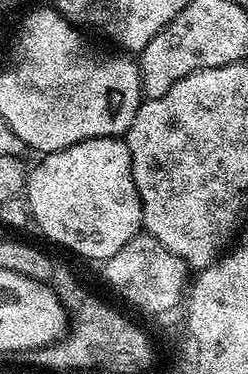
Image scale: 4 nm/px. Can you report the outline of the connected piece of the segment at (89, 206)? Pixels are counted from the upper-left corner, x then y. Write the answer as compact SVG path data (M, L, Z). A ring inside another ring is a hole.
M100 137L75 143L58 153L47 153L37 166L29 169L27 198L30 201L33 221L57 245L103 263L119 247L142 232L141 200L131 171L131 151L125 140L119 137Z

